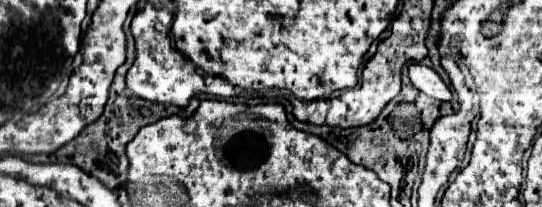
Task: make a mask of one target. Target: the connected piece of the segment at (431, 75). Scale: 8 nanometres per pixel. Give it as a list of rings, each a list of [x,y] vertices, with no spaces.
[[[421,62],[409,64],[409,80],[417,90],[427,94],[429,98],[451,100],[451,92],[445,86],[445,82],[441,80],[441,76],[433,68],[429,68],[429,66],[421,64]]]

